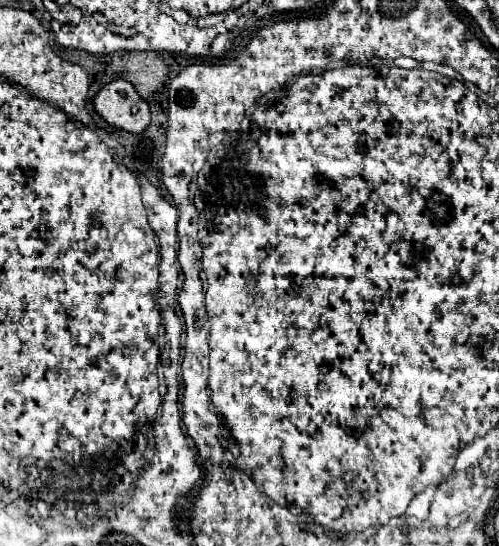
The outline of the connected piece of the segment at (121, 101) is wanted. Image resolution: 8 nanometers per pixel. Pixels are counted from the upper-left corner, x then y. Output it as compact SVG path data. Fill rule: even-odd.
M123 79L105 85L93 97L93 107L109 125L129 133L145 131L151 117L149 105L139 97L135 87ZM133 105L139 109L139 113L131 113Z

